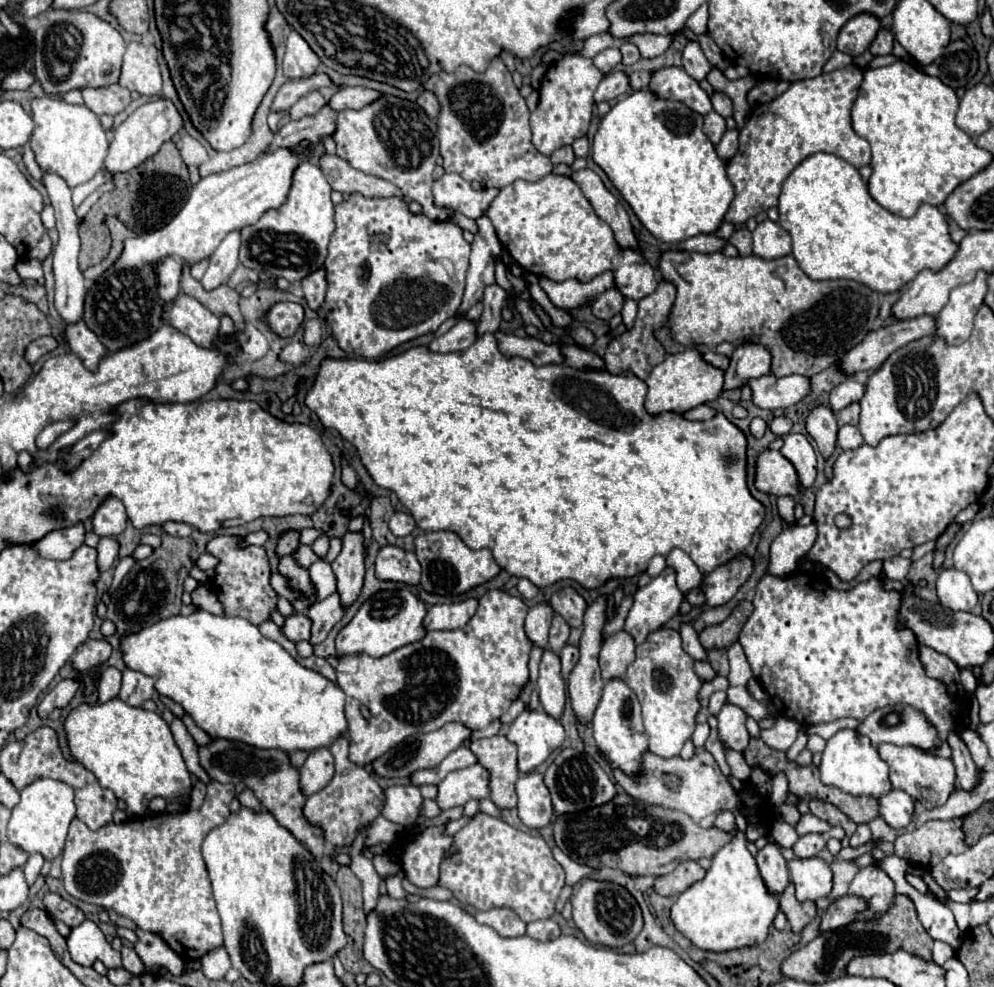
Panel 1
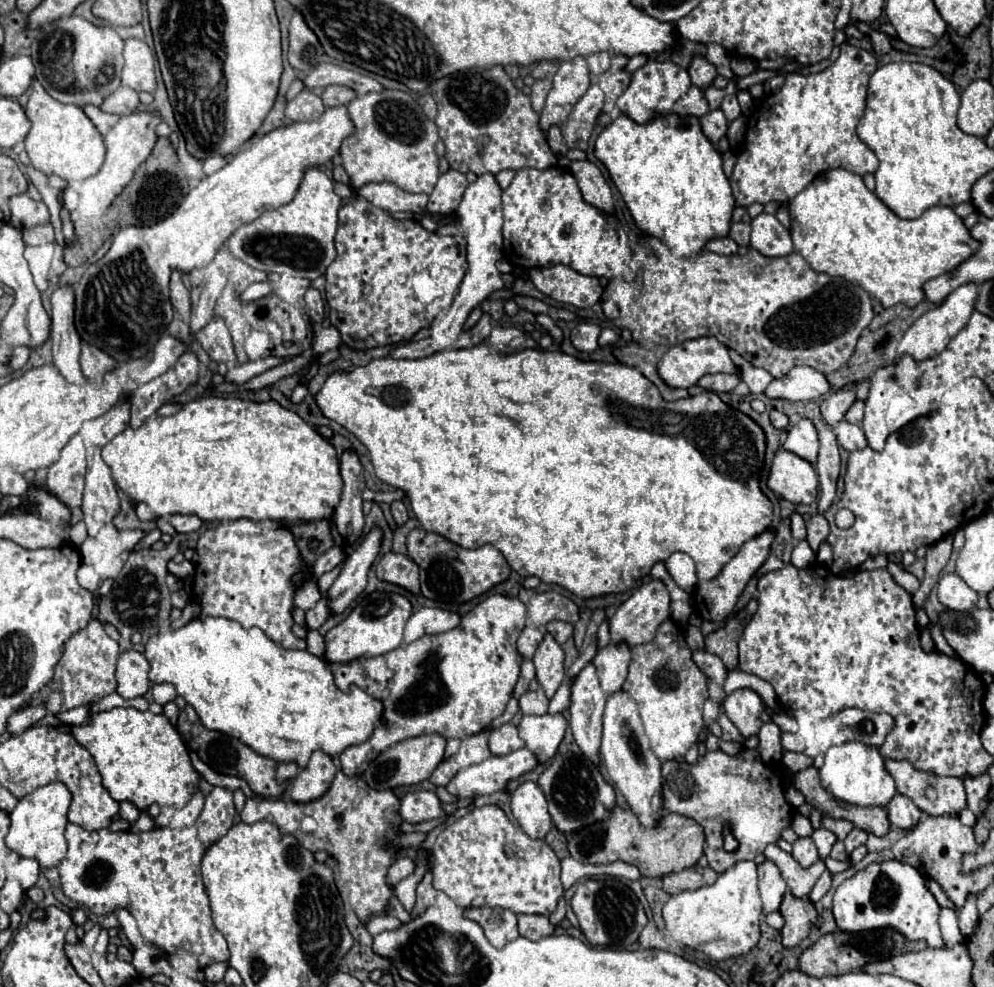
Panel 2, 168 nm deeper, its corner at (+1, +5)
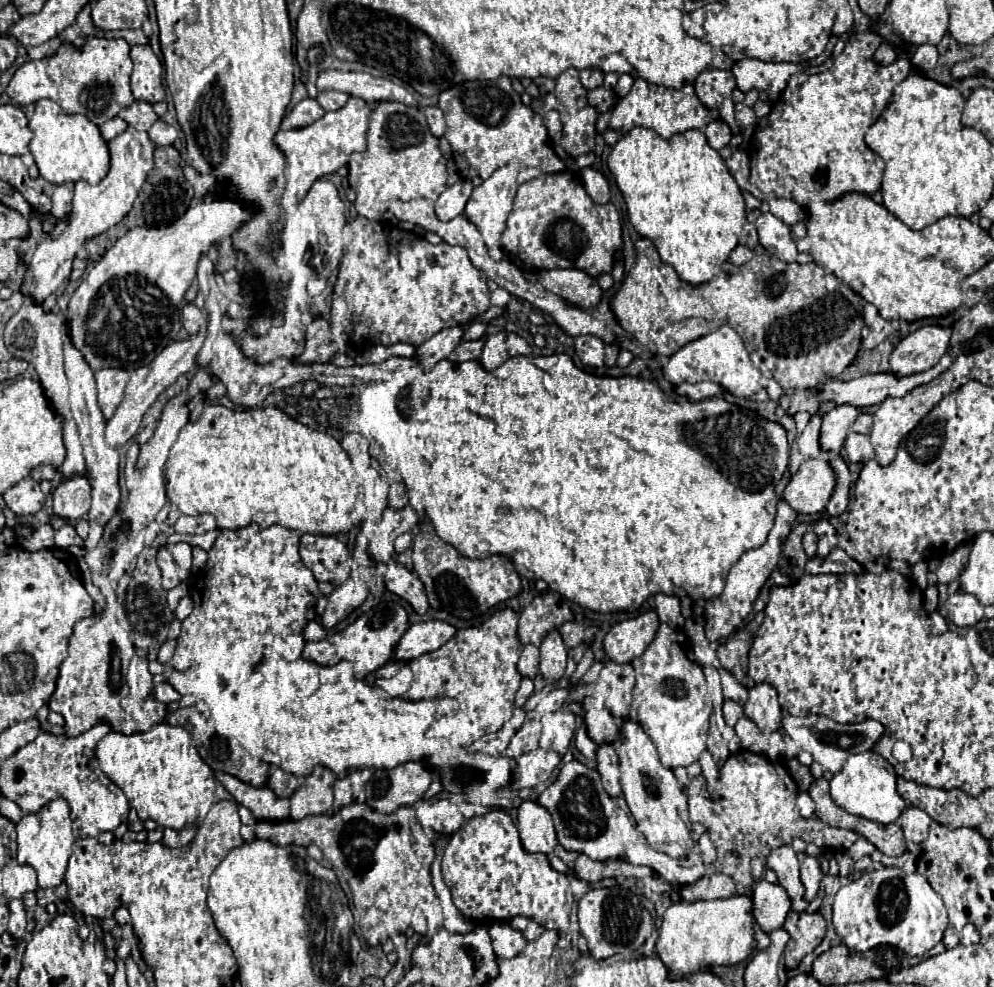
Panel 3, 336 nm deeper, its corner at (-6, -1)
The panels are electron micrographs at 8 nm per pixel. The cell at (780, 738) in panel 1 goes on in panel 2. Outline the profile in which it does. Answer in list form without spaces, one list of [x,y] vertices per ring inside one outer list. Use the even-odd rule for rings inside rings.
[[[782,732],[782,748],[784,750],[794,750],[794,752],[802,752],[804,750],[804,742],[798,734],[790,734],[790,732]]]

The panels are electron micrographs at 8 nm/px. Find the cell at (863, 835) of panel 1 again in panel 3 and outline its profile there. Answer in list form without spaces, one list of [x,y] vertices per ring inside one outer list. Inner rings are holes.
[[[859,838],[847,852],[849,852],[849,856],[851,856],[853,860],[859,860],[859,858],[863,858],[863,856],[871,856],[871,854],[875,852],[875,848],[873,848],[869,842],[865,842],[863,838]]]

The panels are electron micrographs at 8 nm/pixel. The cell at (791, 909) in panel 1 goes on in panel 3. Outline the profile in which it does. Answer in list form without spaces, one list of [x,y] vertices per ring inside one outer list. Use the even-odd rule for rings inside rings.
[[[791,912],[783,924],[783,930],[787,930],[793,940],[787,942],[787,950],[783,950],[785,970],[795,970],[803,956],[813,952],[825,938],[825,922],[819,914]]]

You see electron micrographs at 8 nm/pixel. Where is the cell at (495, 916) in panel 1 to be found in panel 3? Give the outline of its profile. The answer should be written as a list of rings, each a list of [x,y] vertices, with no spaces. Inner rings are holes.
[[[505,922],[493,924],[489,928],[489,936],[493,940],[493,950],[495,950],[497,958],[501,958],[501,960],[509,960],[509,958],[517,956],[527,944],[527,940]]]

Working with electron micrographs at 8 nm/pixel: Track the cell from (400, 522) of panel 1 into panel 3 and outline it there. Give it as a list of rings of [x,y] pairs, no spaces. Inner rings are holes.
[[[402,482],[392,484],[388,493],[388,506],[398,510],[408,505],[408,503],[404,484]]]

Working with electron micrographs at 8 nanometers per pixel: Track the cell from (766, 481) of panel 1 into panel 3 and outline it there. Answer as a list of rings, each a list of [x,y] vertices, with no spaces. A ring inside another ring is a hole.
[[[825,458],[803,460],[799,472],[789,480],[783,500],[801,514],[819,514],[825,510],[837,484],[835,470]]]

